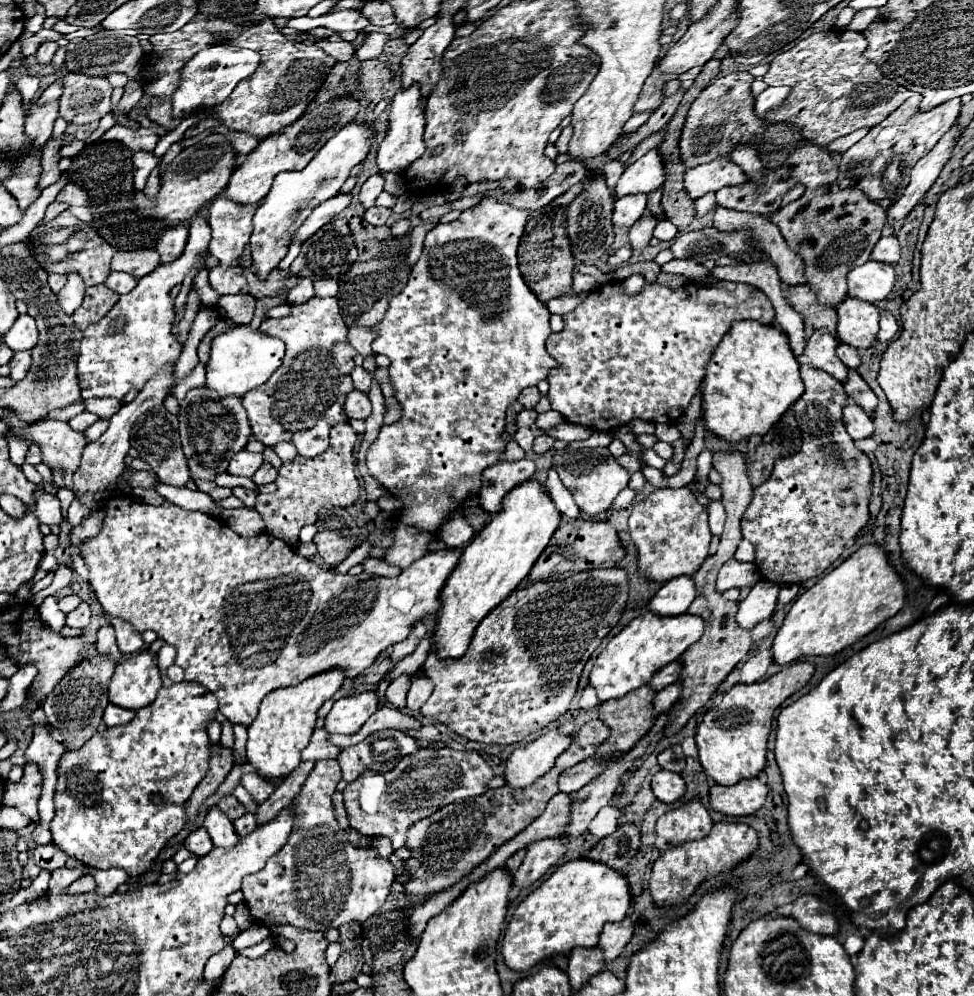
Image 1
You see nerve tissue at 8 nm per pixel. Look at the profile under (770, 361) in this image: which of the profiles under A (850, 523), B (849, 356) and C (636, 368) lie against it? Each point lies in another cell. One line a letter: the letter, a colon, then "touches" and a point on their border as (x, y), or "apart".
A: touches (802, 382)
B: apart
C: touches (722, 339)

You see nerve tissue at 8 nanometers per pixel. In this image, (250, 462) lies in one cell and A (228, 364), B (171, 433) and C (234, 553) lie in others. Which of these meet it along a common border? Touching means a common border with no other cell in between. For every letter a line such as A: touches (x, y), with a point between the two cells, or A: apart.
A: apart
B: apart
C: apart

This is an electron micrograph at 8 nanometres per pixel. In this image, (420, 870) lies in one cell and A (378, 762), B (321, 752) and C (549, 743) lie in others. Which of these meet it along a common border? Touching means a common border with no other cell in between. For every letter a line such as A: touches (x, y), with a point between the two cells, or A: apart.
A: apart
B: apart
C: touches (543, 774)

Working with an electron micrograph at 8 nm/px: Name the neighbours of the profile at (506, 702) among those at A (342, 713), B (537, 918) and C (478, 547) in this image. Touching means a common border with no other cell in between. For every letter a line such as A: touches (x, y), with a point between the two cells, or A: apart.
A: apart
B: apart
C: touches (474, 631)

